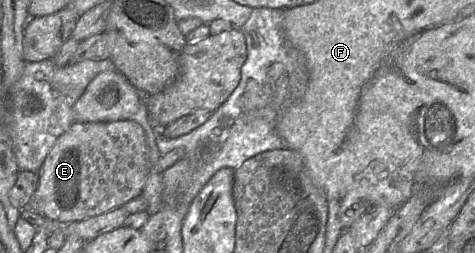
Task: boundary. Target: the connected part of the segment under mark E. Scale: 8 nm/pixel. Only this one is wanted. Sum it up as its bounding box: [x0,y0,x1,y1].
[21,122,153,225]

